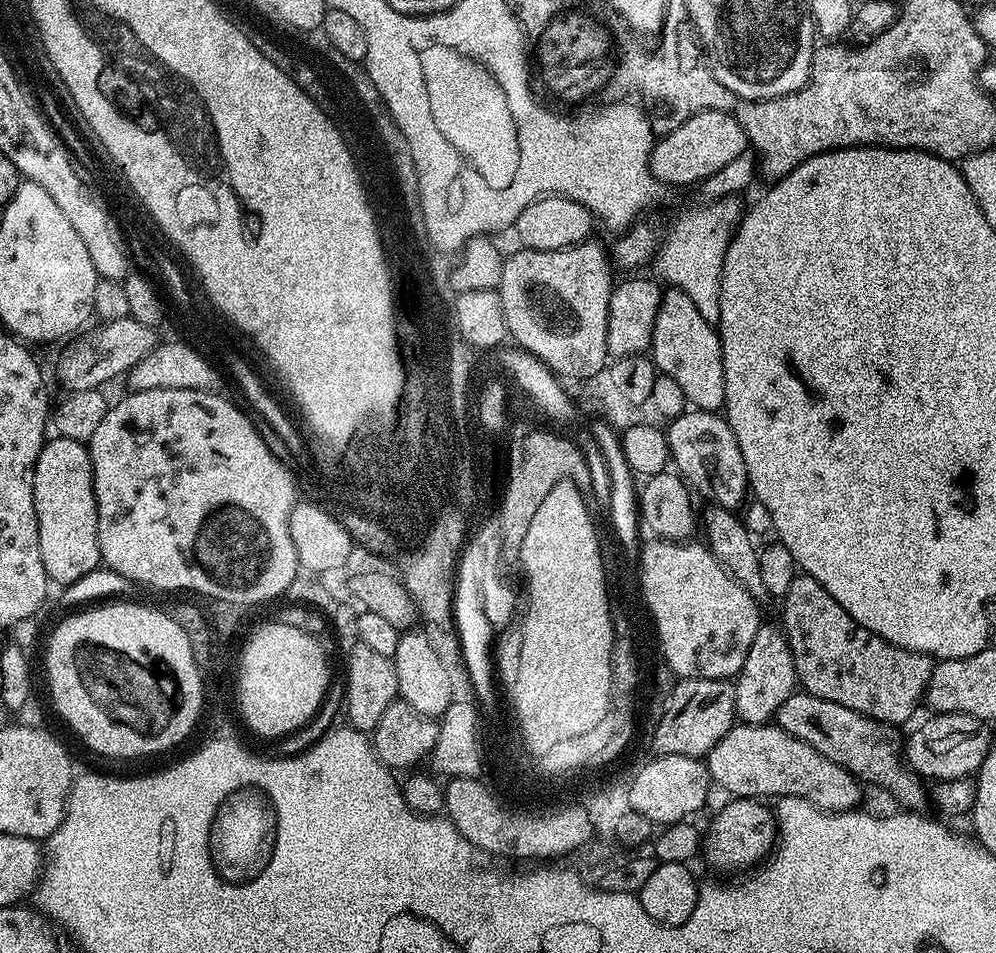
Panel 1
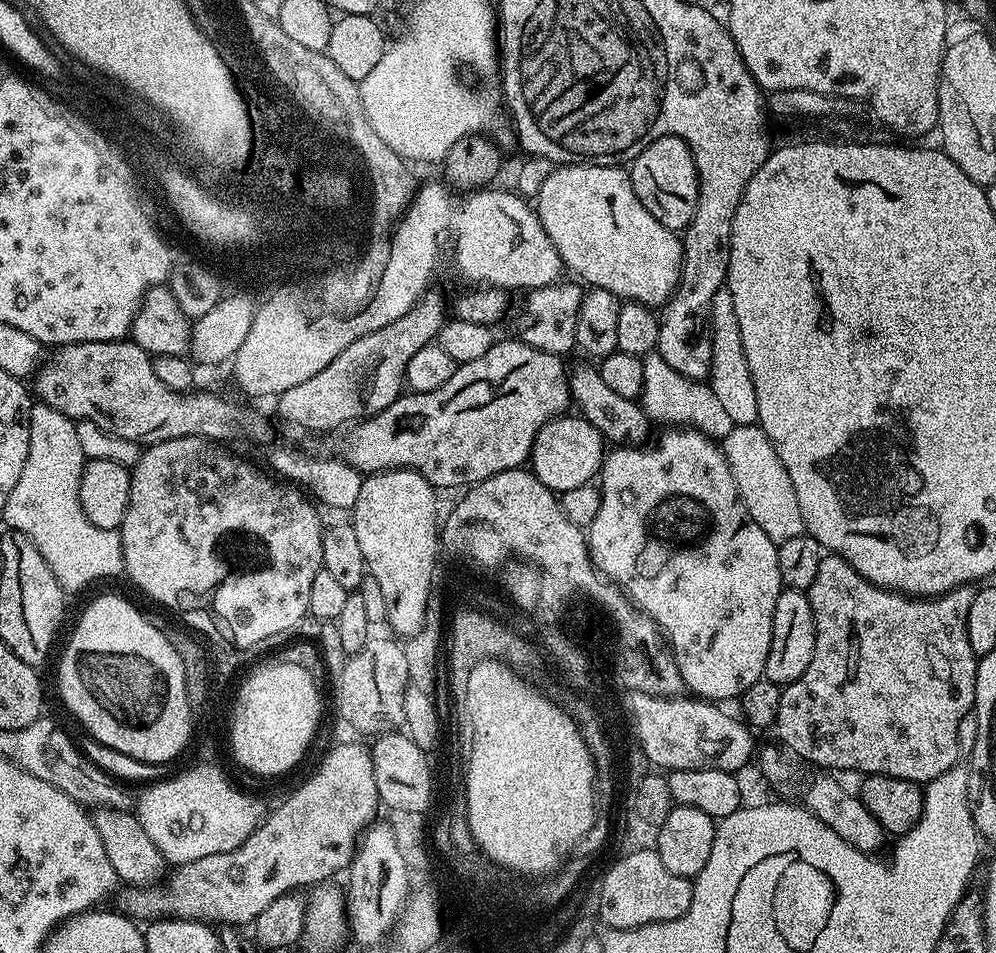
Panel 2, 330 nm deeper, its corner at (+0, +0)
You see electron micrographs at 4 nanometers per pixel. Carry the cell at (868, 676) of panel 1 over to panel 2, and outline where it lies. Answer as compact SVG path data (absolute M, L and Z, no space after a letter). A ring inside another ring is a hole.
M826 554L818 566L818 575L814 577L814 582L808 587L807 593L816 623L814 658L810 658L810 666L806 666L804 673L794 683L783 685L782 702L778 702L778 718L774 725L774 732L780 735L779 743L791 755L809 765L817 764L820 767L817 769L820 770L835 770L837 773L860 772L859 774L869 776L893 776L921 786L928 785L932 779L955 767L961 759L959 756L962 751L959 742L959 723L973 711L976 702L978 657L974 650L970 650L970 638L966 634L966 618L970 614L970 605L974 602L977 589L972 584L964 584L961 588L951 588L949 592L943 592L941 596L917 598L890 588L880 588L877 584L862 578L862 574L858 574L858 570L854 570L854 566L850 566L850 562L846 562L841 556Z

